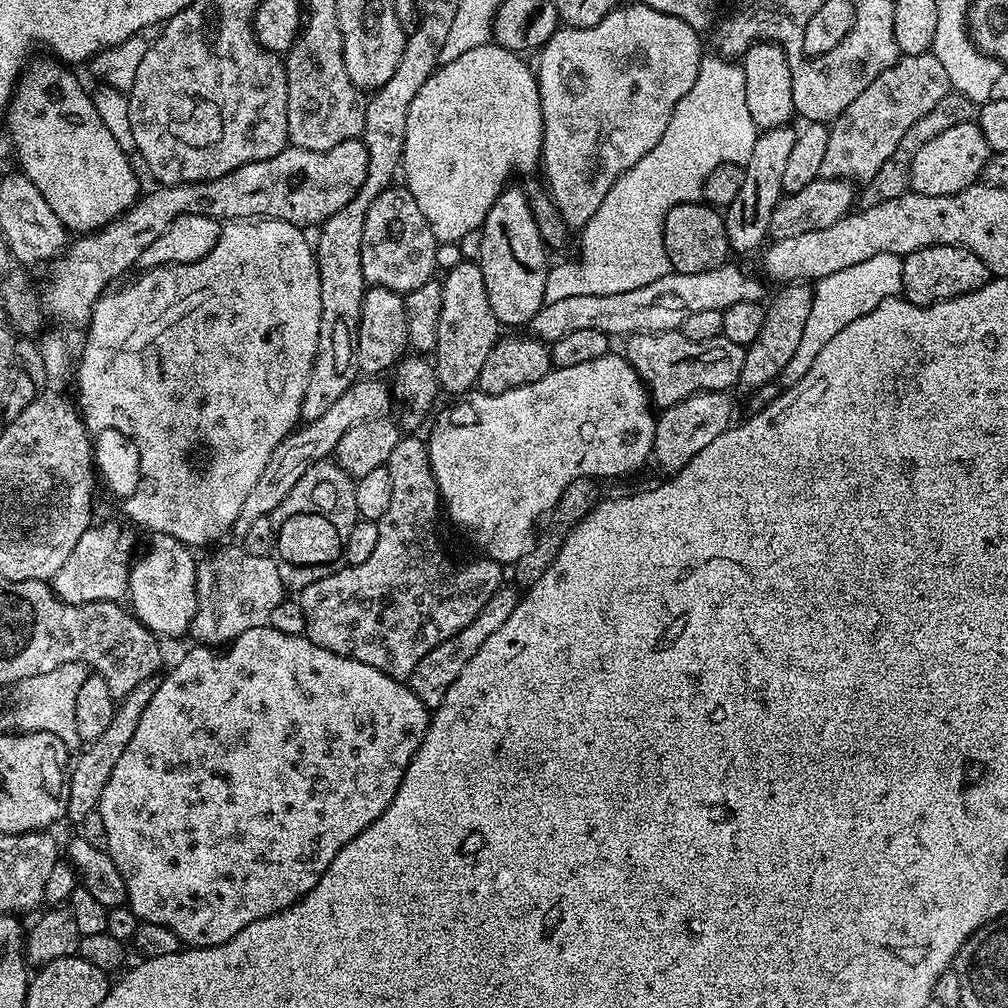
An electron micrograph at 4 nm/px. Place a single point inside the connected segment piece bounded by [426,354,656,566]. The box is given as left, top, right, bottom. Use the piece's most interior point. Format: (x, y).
(500, 461)

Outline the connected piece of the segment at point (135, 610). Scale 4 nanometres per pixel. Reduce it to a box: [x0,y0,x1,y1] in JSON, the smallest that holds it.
[127,536,198,637]

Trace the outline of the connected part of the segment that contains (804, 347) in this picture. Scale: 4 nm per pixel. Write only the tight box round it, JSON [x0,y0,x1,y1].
[779,254,904,386]

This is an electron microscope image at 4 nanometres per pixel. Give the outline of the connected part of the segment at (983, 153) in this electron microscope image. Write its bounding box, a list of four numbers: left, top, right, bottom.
[908,122,990,196]

